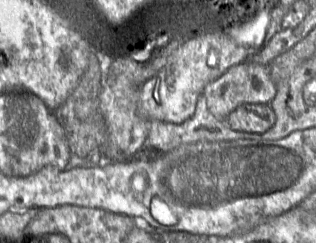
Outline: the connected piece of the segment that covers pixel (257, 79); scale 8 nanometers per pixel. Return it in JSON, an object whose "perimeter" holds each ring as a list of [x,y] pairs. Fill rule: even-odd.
{"perimeter":[[[242,62],[229,68],[216,80],[210,82],[203,95],[210,113],[221,122],[225,122],[229,114],[243,104],[270,104],[276,94],[269,66],[255,62]]]}

